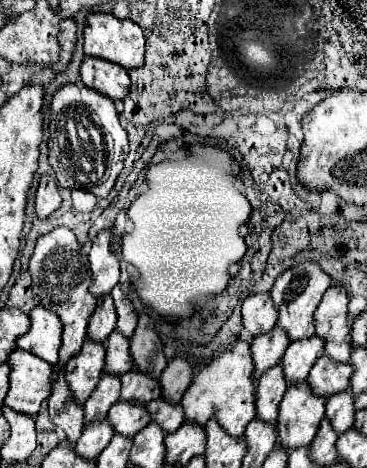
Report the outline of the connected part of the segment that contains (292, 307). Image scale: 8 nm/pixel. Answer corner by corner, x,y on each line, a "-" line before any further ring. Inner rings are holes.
296,262
284,270
272,288
272,300
278,306
278,326
288,332
290,340
302,340
314,336
314,310
318,308
322,294
332,286
332,278
320,268
318,262

